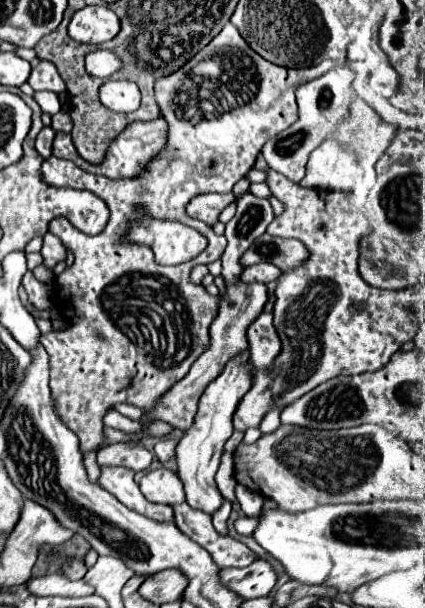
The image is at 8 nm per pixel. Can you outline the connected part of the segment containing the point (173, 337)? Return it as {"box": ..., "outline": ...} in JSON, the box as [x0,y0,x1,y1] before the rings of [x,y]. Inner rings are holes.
{"box":[42,23,332,453],"outline":[[[228,23],[220,35],[184,67],[156,81],[154,91],[160,113],[168,123],[168,141],[140,175],[126,179],[98,177],[54,155],[42,163],[44,181],[48,185],[86,189],[100,197],[110,209],[106,229],[94,237],[78,231],[68,219],[54,219],[50,223],[50,231],[74,257],[72,267],[56,277],[60,291],[54,293],[56,311],[68,319],[70,327],[60,333],[42,335],[42,345],[50,355],[54,409],[62,423],[78,435],[82,453],[98,451],[106,443],[102,417],[108,409],[118,403],[150,409],[174,383],[178,383],[178,379],[182,379],[182,375],[186,375],[186,371],[190,371],[194,359],[206,351],[210,343],[208,327],[216,317],[218,297],[210,297],[202,285],[192,285],[190,271],[200,263],[220,259],[226,247],[226,237],[216,235],[210,225],[188,217],[186,203],[204,191],[230,193],[232,187],[254,167],[264,143],[298,119],[294,97],[296,87],[324,75],[330,67],[332,61],[322,61],[306,69],[274,65],[252,51],[238,29]],[[216,49],[238,49],[248,55],[260,81],[258,91],[248,103],[224,115],[216,115],[214,119],[200,117],[188,121],[176,117],[172,101],[178,87],[182,87],[184,75],[192,71],[194,63],[204,61],[210,57],[210,51]],[[142,217],[180,221],[194,227],[208,237],[208,247],[188,263],[162,267],[156,263],[150,247],[126,239],[132,221]]]}

